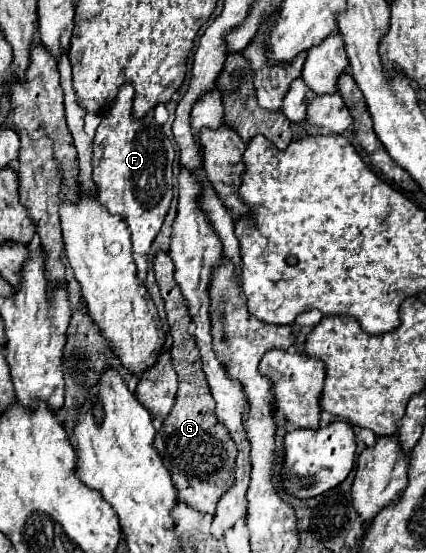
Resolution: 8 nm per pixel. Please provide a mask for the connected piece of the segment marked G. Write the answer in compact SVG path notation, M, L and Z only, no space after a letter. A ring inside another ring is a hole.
M158 252L154 256L154 276L160 286L160 294L166 302L166 316L168 316L168 326L172 334L170 358L178 374L178 392L176 392L176 402L168 418L162 422L162 428L156 432L154 446L164 466L170 470L172 482L178 490L178 500L186 502L198 512L214 514L218 498L234 482L234 456L238 450L230 434L226 432L226 428L216 420L214 398L210 394L206 376L202 372L196 342L190 334L192 320L186 308L186 300L178 284L174 282L172 272L174 272L174 264L170 260L170 254Z

